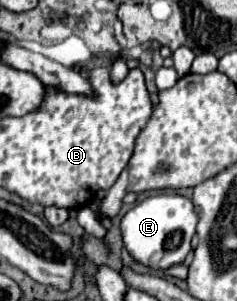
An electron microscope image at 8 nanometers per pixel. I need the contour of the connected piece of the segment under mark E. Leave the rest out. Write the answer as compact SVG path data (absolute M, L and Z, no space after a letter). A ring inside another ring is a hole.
M154 195L130 209L122 219L122 237L128 253L150 269L166 269L182 263L190 251L190 239L196 231L196 211L190 199L182 195Z

